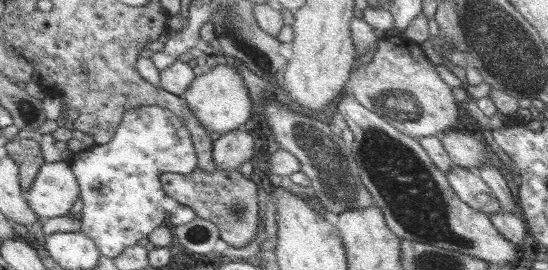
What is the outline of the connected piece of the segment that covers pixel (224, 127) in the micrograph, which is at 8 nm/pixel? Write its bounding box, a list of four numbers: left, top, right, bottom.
[182,64,252,135]

